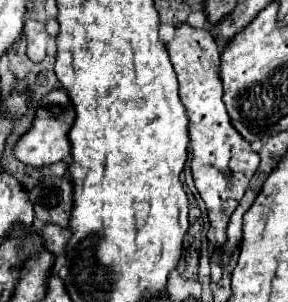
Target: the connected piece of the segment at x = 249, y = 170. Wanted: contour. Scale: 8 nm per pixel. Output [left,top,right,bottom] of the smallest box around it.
[169,24,259,250]

